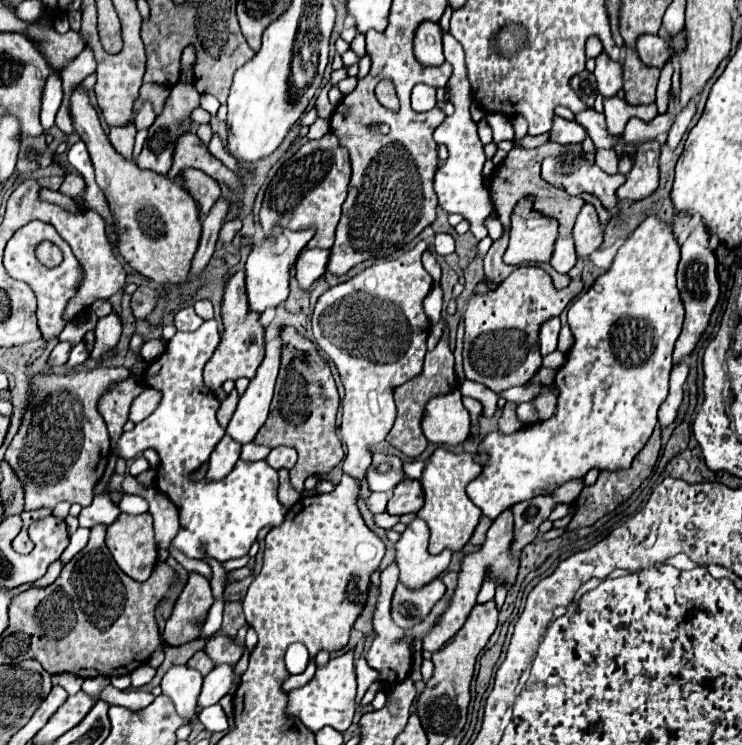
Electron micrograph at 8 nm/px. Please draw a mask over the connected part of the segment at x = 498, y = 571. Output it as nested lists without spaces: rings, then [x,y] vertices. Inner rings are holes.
[[[504,510],[504,514],[500,514],[488,534],[486,534],[486,542],[482,544],[482,548],[474,554],[466,554],[462,558],[462,566],[460,566],[460,572],[458,572],[458,586],[450,598],[450,604],[448,608],[444,610],[444,614],[440,616],[440,620],[434,624],[434,628],[422,638],[424,640],[424,650],[430,650],[430,652],[436,652],[440,650],[458,630],[462,628],[462,624],[466,622],[470,610],[474,608],[476,604],[476,596],[480,592],[480,586],[486,578],[486,572],[488,569],[493,569],[493,580],[497,584],[506,584],[506,588],[512,588],[514,580],[516,580],[516,574],[518,574],[518,566],[520,566],[520,556],[518,554],[512,554],[510,552],[510,544],[514,540],[514,522],[512,522],[512,512],[510,510]]]

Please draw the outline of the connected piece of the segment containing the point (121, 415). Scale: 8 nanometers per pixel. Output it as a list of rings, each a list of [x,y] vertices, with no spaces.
[[[128,376],[124,382],[118,382],[116,386],[108,386],[108,390],[102,394],[98,402],[98,410],[108,426],[112,450],[116,450],[116,442],[122,434],[122,426],[128,420],[128,410],[132,400],[144,390],[140,380],[136,376]]]

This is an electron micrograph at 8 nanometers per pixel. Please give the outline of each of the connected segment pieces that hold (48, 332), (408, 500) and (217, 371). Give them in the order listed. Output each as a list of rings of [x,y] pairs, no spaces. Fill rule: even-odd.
[[[30,222],[26,226],[22,226],[12,238],[10,242],[6,244],[6,250],[4,250],[4,268],[8,270],[8,274],[16,280],[22,280],[26,284],[30,284],[30,288],[36,292],[36,298],[38,298],[38,326],[40,326],[40,332],[42,332],[42,338],[46,342],[50,342],[56,334],[62,332],[62,328],[66,326],[66,322],[62,320],[62,312],[64,312],[64,306],[68,304],[68,300],[76,294],[76,286],[78,286],[78,280],[82,278],[82,270],[70,250],[70,246],[58,236],[58,232],[54,230],[54,226],[50,224],[44,224],[44,222]],[[42,240],[48,240],[48,242],[54,242],[60,250],[62,250],[62,264],[56,266],[56,268],[46,268],[44,264],[40,264],[40,260],[36,258],[36,246],[38,242]]]
[[[402,480],[390,500],[388,500],[388,514],[416,514],[424,504],[424,494],[422,494],[422,486],[418,480]]]
[[[236,272],[228,280],[224,288],[222,304],[220,304],[220,316],[222,316],[224,332],[220,336],[218,348],[214,350],[212,358],[204,366],[204,384],[210,390],[218,390],[226,380],[238,380],[238,378],[252,380],[256,374],[256,368],[264,358],[264,328],[260,324],[260,314],[248,310],[244,272]]]

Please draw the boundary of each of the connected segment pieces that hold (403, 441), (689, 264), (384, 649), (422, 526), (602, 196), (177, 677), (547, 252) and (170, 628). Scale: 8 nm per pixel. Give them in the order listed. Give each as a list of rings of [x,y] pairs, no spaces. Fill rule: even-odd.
[[[446,328],[438,346],[426,354],[424,372],[420,376],[416,376],[414,380],[410,380],[410,382],[406,382],[394,390],[394,402],[398,408],[398,418],[392,426],[392,430],[388,432],[386,440],[394,448],[398,448],[402,454],[406,454],[410,458],[418,458],[428,446],[428,440],[420,428],[420,418],[424,414],[424,406],[434,394],[446,394],[452,388],[456,388],[456,376],[454,376],[454,356],[452,356],[452,350],[448,348],[448,328]],[[434,368],[438,368],[438,370],[434,370]]]
[[[700,222],[696,226],[696,230],[684,240],[684,244],[680,248],[682,248],[682,258],[678,264],[678,290],[680,290],[684,308],[686,308],[686,316],[684,316],[682,332],[674,346],[674,364],[678,364],[682,358],[686,358],[694,350],[696,342],[700,340],[702,332],[706,330],[706,326],[710,322],[710,314],[720,296],[720,284],[718,284],[718,276],[716,276],[716,254],[710,246],[710,232],[704,226],[704,222]]]
[[[396,564],[388,566],[382,576],[380,576],[380,594],[378,594],[378,600],[376,600],[376,610],[374,610],[374,616],[372,616],[372,628],[374,628],[374,640],[372,640],[372,646],[370,650],[366,652],[366,662],[370,668],[378,670],[378,678],[376,682],[366,690],[364,698],[360,700],[360,706],[366,706],[374,700],[376,692],[380,690],[390,690],[396,682],[402,682],[406,680],[412,670],[412,648],[408,644],[404,644],[404,630],[400,630],[392,618],[390,618],[390,600],[392,600],[392,594],[394,594],[394,588],[398,584],[398,570],[396,570]]]
[[[414,518],[408,528],[402,532],[400,540],[394,544],[396,556],[394,562],[400,570],[400,582],[408,588],[422,588],[428,580],[434,580],[450,564],[450,550],[444,550],[436,556],[428,552],[430,530],[424,520]]]
[[[560,154],[556,158],[544,158],[542,178],[562,188],[568,196],[580,196],[582,192],[594,194],[606,210],[616,206],[616,190],[624,184],[622,174],[606,174],[596,164],[588,164],[584,156]]]
[[[172,666],[160,684],[162,692],[172,698],[176,712],[184,718],[190,718],[190,722],[198,720],[194,710],[198,694],[202,690],[202,680],[202,674],[188,666]]]
[[[524,198],[516,204],[510,218],[510,240],[504,254],[506,264],[548,262],[558,238],[558,222],[532,208],[532,200]]]
[[[190,574],[176,606],[166,622],[162,638],[168,646],[180,646],[186,642],[192,642],[198,636],[198,628],[192,624],[204,614],[208,614],[210,606],[214,604],[214,596],[210,590],[208,578],[202,578],[200,574]]]

